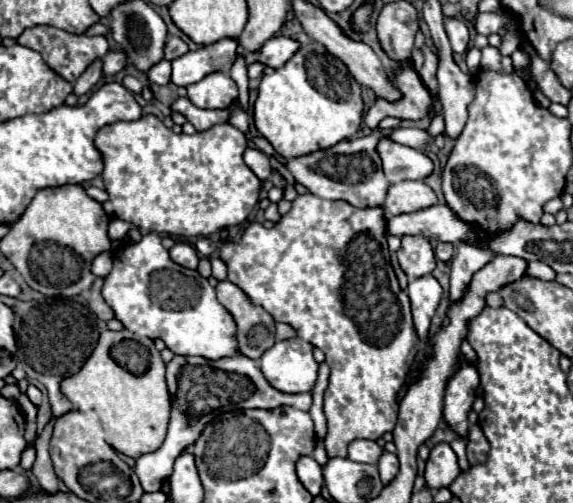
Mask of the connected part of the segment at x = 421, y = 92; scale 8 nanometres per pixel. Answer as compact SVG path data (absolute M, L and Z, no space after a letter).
M400 62L400 70L396 70L396 86L402 92L402 98L398 102L384 102L376 100L374 106L366 112L364 122L368 128L376 128L382 118L386 116L396 116L396 118L410 118L410 120L420 120L430 114L430 104L432 96L416 70L410 66L410 62Z

